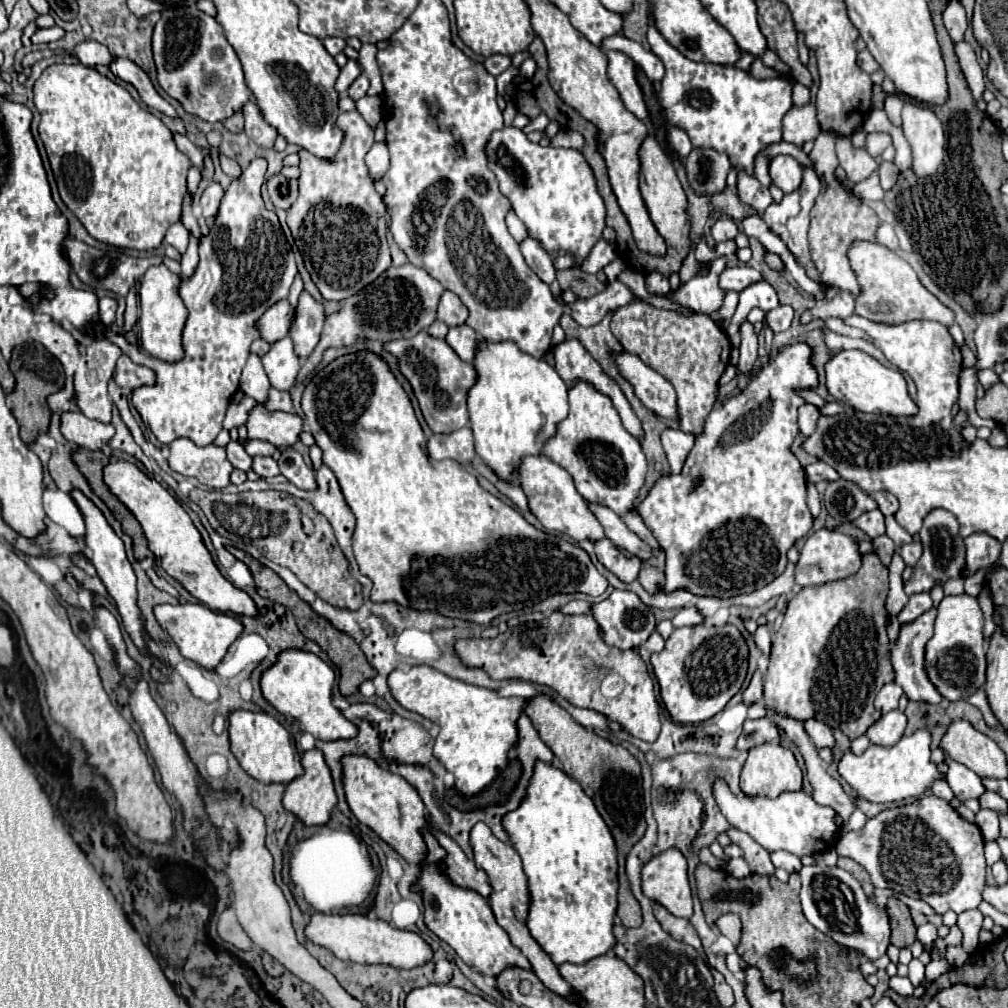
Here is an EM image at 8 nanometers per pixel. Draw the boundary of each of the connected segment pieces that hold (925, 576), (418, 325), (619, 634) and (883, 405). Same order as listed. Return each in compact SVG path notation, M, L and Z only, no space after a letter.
M934 509L932 513L928 513L928 517L924 519L924 525L920 529L920 541L924 545L924 553L922 553L918 565L914 565L912 577L908 581L904 581L906 595L930 591L934 581L938 581L938 579L946 581L950 577L958 577L966 563L966 547L964 547L962 537L958 535L958 521L952 513L946 513L944 509Z
M406 263L402 267L390 267L386 273L382 273L382 277L378 277L378 281L342 301L342 309L338 313L326 317L322 339L312 355L304 361L298 381L302 381L320 363L322 351L328 347L354 345L354 337L394 341L402 337L414 337L418 331L428 329L436 321L436 309L442 293L442 285L438 285L438 281L434 281L424 269L418 269L412 263Z
M614 591L608 599L602 599L592 605L592 617L596 619L598 627L602 629L604 643L618 647L618 649L634 649L642 641L650 637L654 631L654 613L648 605L644 605L636 593L632 591Z
M840 351L826 365L826 387L830 395L840 399L844 405L850 405L864 413L876 415L916 415L918 405L908 393L906 379L900 371L884 367L874 357L862 351Z

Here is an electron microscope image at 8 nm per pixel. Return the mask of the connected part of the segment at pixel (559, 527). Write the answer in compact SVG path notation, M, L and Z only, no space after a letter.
M526 457L526 461L522 461L522 469L518 471L518 485L524 489L532 513L548 531L570 535L576 541L604 539L604 529L596 515L588 509L586 499L576 491L572 475L560 465L552 463L548 457Z

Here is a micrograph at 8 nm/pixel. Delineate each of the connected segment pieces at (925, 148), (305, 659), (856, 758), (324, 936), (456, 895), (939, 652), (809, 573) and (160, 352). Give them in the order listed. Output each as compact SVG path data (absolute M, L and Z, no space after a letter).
M906 101L902 109L902 131L912 149L912 171L918 177L934 175L942 165L946 145L942 123L934 111Z
M288 649L286 653L280 653L278 661L262 675L260 685L266 701L272 703L288 719L296 719L302 731L312 733L320 741L354 739L358 735L358 727L332 705L334 681L336 681L334 669L328 667L318 655Z
M918 729L912 735L904 735L890 749L882 745L870 745L862 755L846 753L838 765L838 771L862 799L872 803L894 803L910 797L920 797L932 787L934 781L946 779L946 775L938 771L938 765L930 761L930 743L930 731Z
M312 915L310 925L306 927L306 937L330 949L338 959L352 963L382 963L396 969L414 969L432 961L432 947L414 931L404 931L388 925L382 919L370 919L366 915Z
M422 829L424 841L428 845L428 855L422 863L420 881L414 889L420 889L424 895L424 921L432 933L436 933L440 939L444 939L458 957L470 965L476 967L480 973L488 977L498 977L508 967L522 967L532 969L530 961L520 953L518 947L512 945L508 933L496 923L494 913L490 909L488 899L478 895L476 891L456 887L444 873L444 849L438 845L434 835L428 829Z
M968 593L944 597L936 611L936 631L926 645L928 677L934 681L944 699L968 699L978 687L986 683L986 643L982 637L984 615L976 597Z
M820 529L820 531L812 533L804 543L800 561L796 563L796 583L802 587L824 585L824 583L832 583L838 579L846 579L846 577L858 573L860 567L862 567L862 555L858 551L858 541L854 537L844 535L840 531Z
M156 265L146 271L140 281L140 301L142 301L142 315L138 321L140 329L140 347L154 359L176 363L184 357L182 349L182 329L188 317L188 309L184 307L180 295L180 275L174 275L166 269L166 265Z

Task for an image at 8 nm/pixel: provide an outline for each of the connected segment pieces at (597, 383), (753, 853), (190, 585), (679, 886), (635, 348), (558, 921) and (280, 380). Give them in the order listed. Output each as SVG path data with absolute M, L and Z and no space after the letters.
M564 341L562 345L558 345L558 347L552 347L552 353L554 353L554 359L556 359L556 371L558 371L558 375L562 377L562 381L566 383L566 387L570 389L570 387L574 387L578 381L584 381L584 383L590 383L596 391L600 391L600 393L604 393L606 397L610 397L610 401L612 401L612 405L614 405L614 409L618 411L618 415L622 417L622 423L624 423L624 427L626 427L626 431L630 433L630 435L634 435L638 441L642 441L644 439L644 431L642 431L642 425L640 425L640 419L634 415L634 411L632 411L632 407L630 407L630 403L628 403L628 399L624 397L624 393L622 393L622 389L618 387L618 383L614 381L614 379L610 379L602 369L600 369L600 365L590 357L590 353L578 343L578 341Z
M730 829L728 837L744 851L744 859L748 861L752 873L756 875L774 875L774 865L770 861L770 853L766 849L762 849L762 845L758 845L750 835L742 833L740 829Z
M112 459L112 463L104 469L104 481L110 487L110 491L134 513L134 517L140 521L144 535L148 539L150 551L156 555L158 565L174 579L178 579L184 589L188 589L200 603L210 607L212 611L220 613L232 613L232 615L248 615L258 617L260 609L252 601L252 597L234 587L230 581L224 579L224 575L218 571L216 563L212 561L200 531L192 523L190 515L184 511L184 507L156 481L144 475L136 465Z
M676 847L652 857L642 867L642 891L652 901L664 905L672 915L692 917L688 863Z
M632 301L612 313L611 331L622 347L638 355L648 367L666 377L678 393L680 429L694 437L702 433L704 421L716 403L718 379L728 365L730 341L708 315L684 317L674 311L656 309L642 301Z
M538 761L528 787L528 797L516 811L504 817L504 829L510 833L512 845L524 863L524 873L528 877L532 897L528 929L538 945L552 957L556 965L586 963L608 953L616 945L616 937L612 933L618 907L616 845L594 803L590 801L590 797L586 797L586 793L582 793L582 787L558 767Z
M290 337L276 341L272 349L266 355L262 355L262 365L268 373L270 385L280 391L288 391L294 385L300 369L300 361L292 349Z

